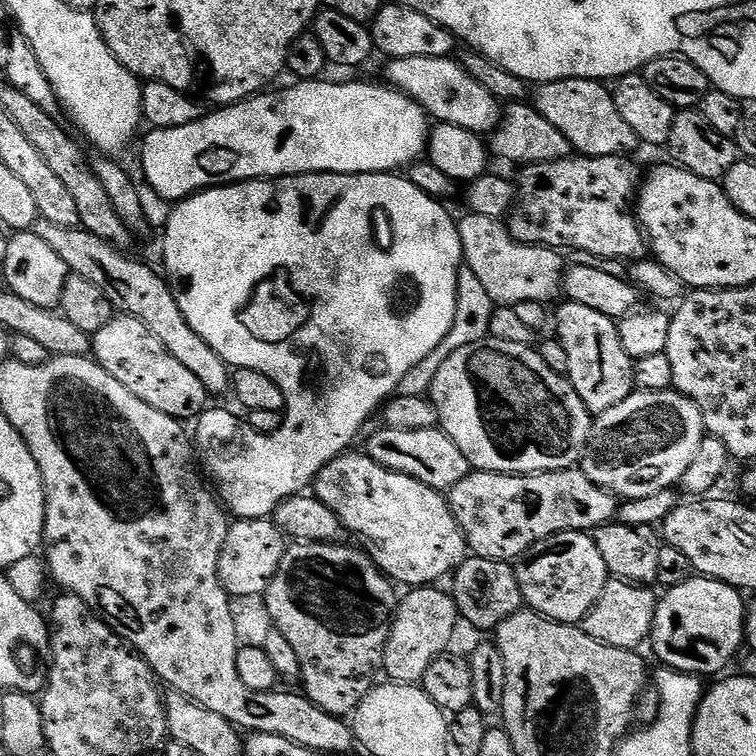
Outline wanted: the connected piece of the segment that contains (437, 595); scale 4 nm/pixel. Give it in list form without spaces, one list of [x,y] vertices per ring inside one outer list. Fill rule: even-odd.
[[[436,586],[413,587],[409,591],[412,593],[397,603],[382,661],[383,675],[388,675],[385,677],[393,684],[419,685],[430,662],[448,652],[450,634],[454,634],[454,626],[461,615],[451,595],[447,591],[439,592],[438,589]]]

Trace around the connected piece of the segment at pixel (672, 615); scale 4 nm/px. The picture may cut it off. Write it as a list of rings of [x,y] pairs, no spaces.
[[[696,574],[663,594],[665,596],[661,595],[656,605],[650,637],[650,645],[663,667],[707,678],[722,671],[732,659],[737,659],[736,651],[745,643],[746,600],[741,589]]]

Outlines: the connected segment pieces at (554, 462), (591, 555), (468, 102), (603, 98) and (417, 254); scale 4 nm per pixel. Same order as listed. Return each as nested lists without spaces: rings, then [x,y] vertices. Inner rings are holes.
[[[487,338],[474,342],[473,345],[462,346],[461,349],[455,350],[446,358],[441,369],[438,370],[431,386],[430,399],[433,407],[436,408],[439,427],[452,439],[454,446],[458,446],[458,450],[462,450],[462,454],[466,454],[469,465],[475,471],[531,476],[538,472],[562,472],[581,463],[584,449],[588,447],[588,435],[592,432],[593,413],[588,411],[588,408],[582,402],[582,398],[578,398],[578,394],[569,382],[567,375],[556,376],[555,370],[535,352],[536,350],[535,347],[527,344],[502,342],[501,340]]]
[[[558,532],[539,540],[514,564],[524,604],[560,624],[579,625],[609,582],[606,562],[588,532]]]
[[[443,56],[402,58],[392,60],[389,65],[387,83],[415,100],[433,121],[453,124],[477,134],[486,134],[495,129],[500,116],[496,97],[478,86],[478,82],[474,82],[474,78],[470,78],[470,74],[455,59]]]
[[[551,80],[535,90],[534,107],[550,126],[558,126],[562,134],[572,143],[573,149],[582,156],[619,156],[632,154],[638,148],[634,130],[618,114],[616,97],[608,92],[598,80]]]
[[[304,172],[301,176],[277,176],[266,180],[243,180],[241,184],[225,184],[215,188],[205,188],[196,193],[195,196],[189,196],[187,200],[179,201],[173,207],[168,224],[162,229],[164,236],[164,268],[168,287],[171,288],[174,298],[178,302],[178,310],[182,310],[182,314],[186,318],[186,322],[195,330],[200,337],[205,340],[208,345],[214,349],[217,354],[222,357],[228,365],[233,369],[245,368],[246,370],[258,370],[262,374],[266,374],[266,378],[270,378],[278,386],[278,390],[282,390],[284,395],[284,406],[286,411],[283,413],[284,424],[280,427],[288,438],[294,438],[300,446],[306,444],[316,444],[318,448],[322,448],[326,454],[334,454],[335,456],[343,456],[353,447],[352,439],[360,432],[360,427],[371,418],[372,414],[395,393],[402,378],[422,358],[426,358],[428,354],[436,346],[438,346],[446,334],[451,330],[451,324],[454,322],[455,312],[455,292],[458,286],[458,276],[461,265],[464,264],[464,251],[462,250],[462,242],[460,241],[460,229],[457,221],[452,220],[450,213],[444,209],[445,205],[441,201],[436,200],[433,196],[427,196],[422,190],[418,190],[418,186],[414,186],[411,182],[400,174],[373,174],[371,172]],[[381,208],[388,215],[388,224],[392,227],[392,245],[388,249],[384,249],[382,245],[376,244],[376,240],[372,237],[372,215]]]

